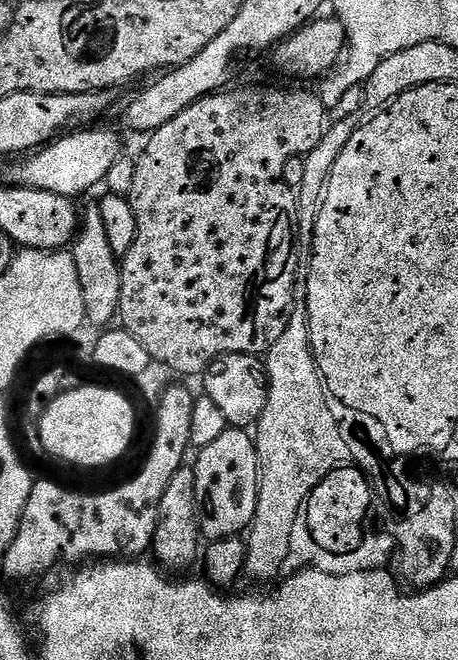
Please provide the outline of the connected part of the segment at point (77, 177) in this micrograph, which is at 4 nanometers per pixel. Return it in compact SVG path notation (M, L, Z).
M92 126L87 130L72 130L33 151L21 164L12 164L4 172L3 183L17 188L37 188L50 194L77 198L95 184L109 179L116 161L121 159L120 136L104 128Z

